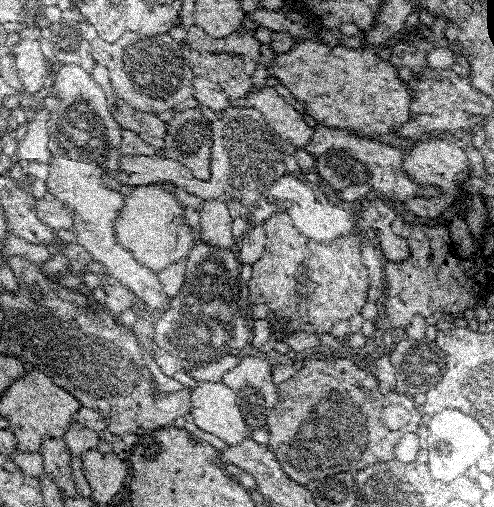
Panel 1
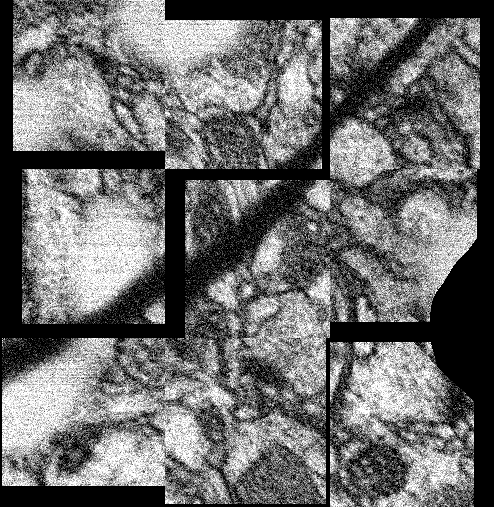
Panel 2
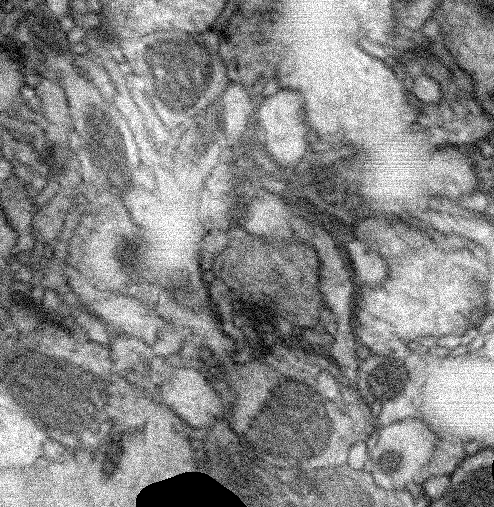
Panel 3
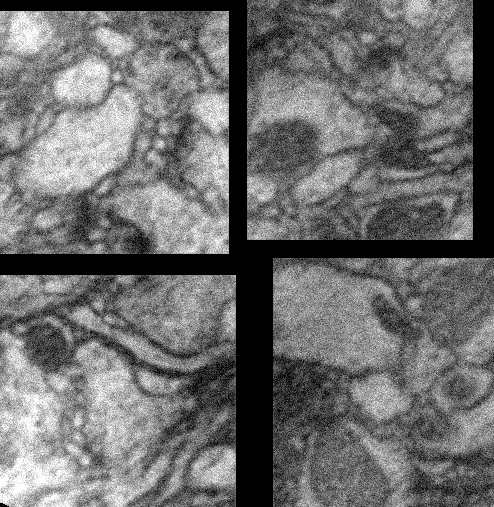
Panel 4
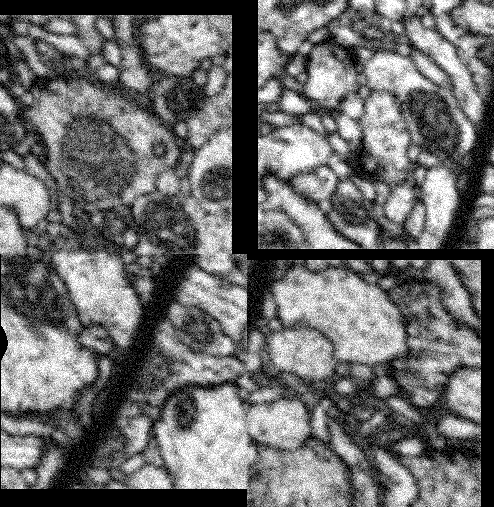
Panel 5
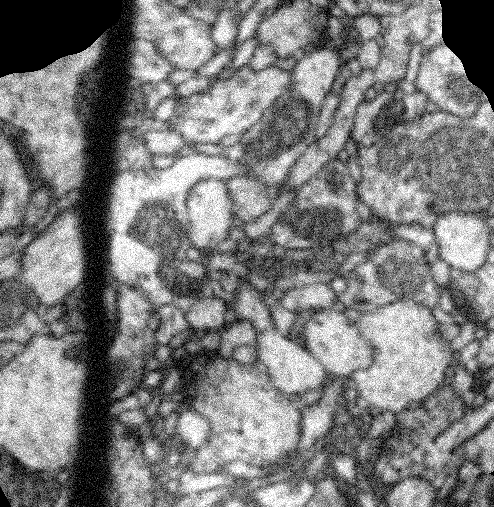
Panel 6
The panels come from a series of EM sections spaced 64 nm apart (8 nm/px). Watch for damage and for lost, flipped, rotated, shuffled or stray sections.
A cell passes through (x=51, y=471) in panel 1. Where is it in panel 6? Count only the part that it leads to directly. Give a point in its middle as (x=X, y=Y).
(x=7, y=268)

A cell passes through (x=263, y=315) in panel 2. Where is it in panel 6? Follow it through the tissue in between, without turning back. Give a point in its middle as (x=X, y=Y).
(x=248, y=354)

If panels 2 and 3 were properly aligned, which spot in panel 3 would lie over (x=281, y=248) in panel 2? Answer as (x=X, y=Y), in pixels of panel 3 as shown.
(x=219, y=189)

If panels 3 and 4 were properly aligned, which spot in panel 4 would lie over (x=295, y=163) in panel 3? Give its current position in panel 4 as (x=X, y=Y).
(x=49, y=85)

